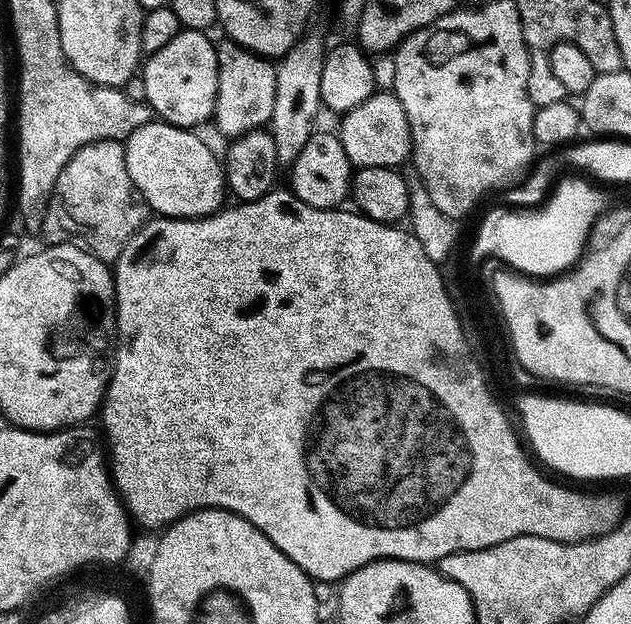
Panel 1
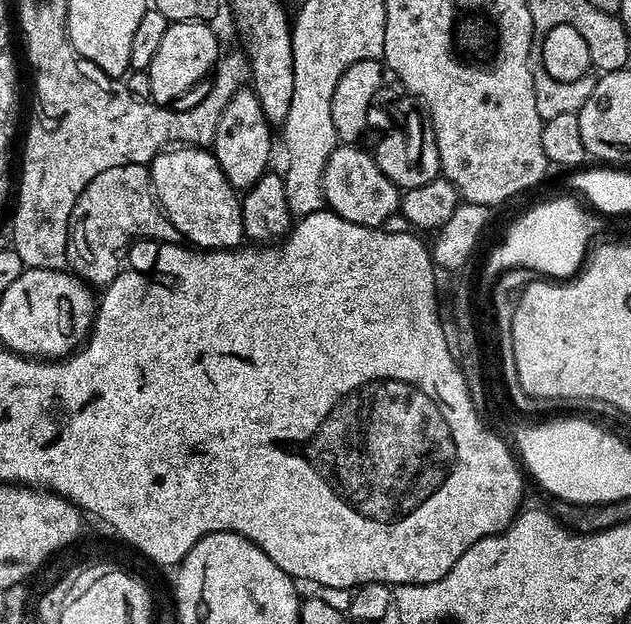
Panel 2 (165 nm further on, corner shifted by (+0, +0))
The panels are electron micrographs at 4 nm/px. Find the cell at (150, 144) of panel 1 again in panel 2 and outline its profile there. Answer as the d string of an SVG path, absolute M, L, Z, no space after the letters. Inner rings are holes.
M195 145L168 148L152 160L148 169L157 203L181 237L189 238L191 245L205 251L227 251L243 243L239 193L229 185L209 149Z

